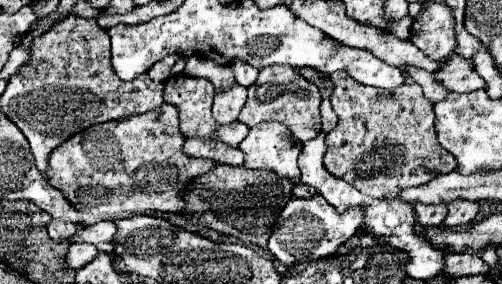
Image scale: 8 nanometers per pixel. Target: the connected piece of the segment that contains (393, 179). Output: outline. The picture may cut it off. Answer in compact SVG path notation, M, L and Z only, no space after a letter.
M333 72L331 80L335 84L335 90L331 94L331 104L339 116L339 124L335 130L331 130L325 136L327 152L323 164L335 178L349 182L359 192L365 192L373 198L385 198L387 192L427 184L435 176L449 174L457 168L457 160L453 158L453 154L441 148L437 140L437 132L433 126L435 120L433 104L423 96L419 84L411 84L411 86L403 84L401 88L395 90L381 90L375 86L365 86L353 80L345 72Z

